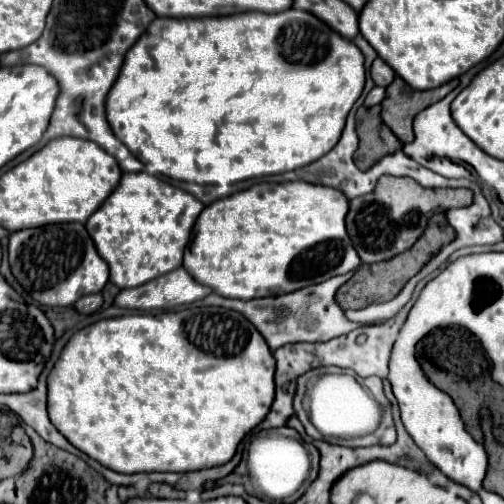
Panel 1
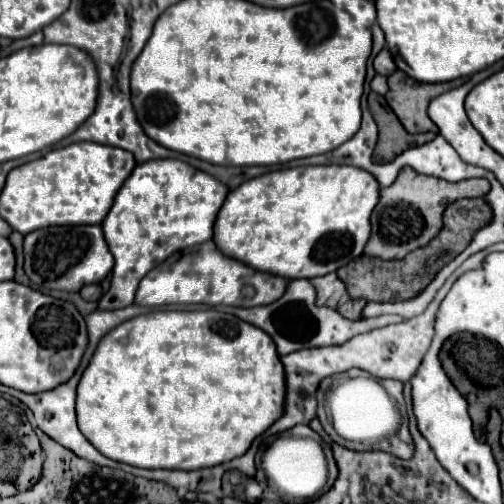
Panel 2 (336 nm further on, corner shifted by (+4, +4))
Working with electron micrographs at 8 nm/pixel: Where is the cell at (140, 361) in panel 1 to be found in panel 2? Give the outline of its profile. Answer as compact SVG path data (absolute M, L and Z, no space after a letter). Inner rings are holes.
M215 309L207 311L151 311L145 315L137 315L113 331L109 331L89 367L85 369L79 387L77 387L77 423L81 433L93 441L93 447L101 451L105 457L127 463L133 467L143 469L203 469L209 465L221 465L225 461L231 461L235 457L241 457L247 453L251 443L267 431L283 413L285 409L285 371L277 353L277 347L273 345L273 339L263 331L255 329L255 325L249 325L247 321L241 321L235 315L227 315Z

